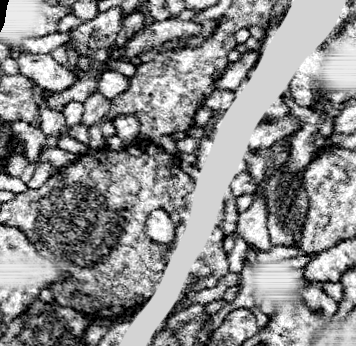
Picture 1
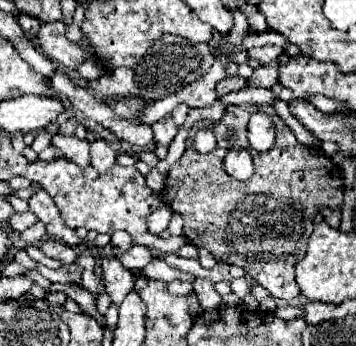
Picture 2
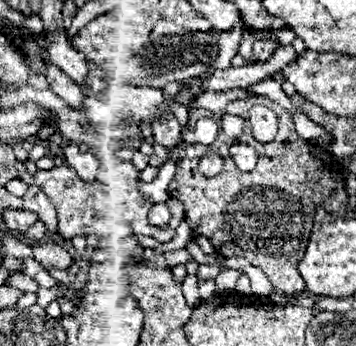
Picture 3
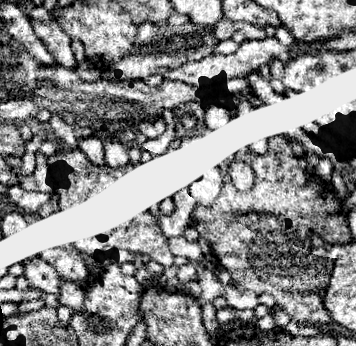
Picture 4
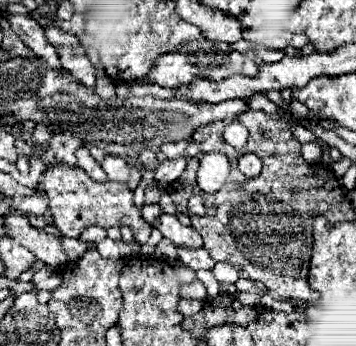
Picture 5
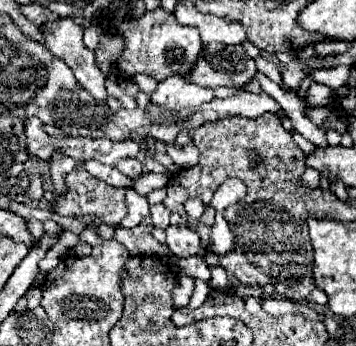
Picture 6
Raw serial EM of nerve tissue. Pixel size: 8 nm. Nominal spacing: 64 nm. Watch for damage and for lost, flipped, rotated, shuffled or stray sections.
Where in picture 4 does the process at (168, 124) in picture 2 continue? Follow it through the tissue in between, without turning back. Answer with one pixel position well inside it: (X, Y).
(152, 129)

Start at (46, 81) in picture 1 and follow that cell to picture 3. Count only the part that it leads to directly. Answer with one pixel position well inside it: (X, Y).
(126, 324)

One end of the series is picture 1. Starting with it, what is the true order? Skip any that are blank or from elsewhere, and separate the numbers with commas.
1, 2, 3, 4, 5, 6

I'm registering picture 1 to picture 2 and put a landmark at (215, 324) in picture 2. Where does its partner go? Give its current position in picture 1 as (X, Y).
(2, 142)

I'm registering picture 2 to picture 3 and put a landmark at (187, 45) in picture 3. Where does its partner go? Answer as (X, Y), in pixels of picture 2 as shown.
(187, 53)

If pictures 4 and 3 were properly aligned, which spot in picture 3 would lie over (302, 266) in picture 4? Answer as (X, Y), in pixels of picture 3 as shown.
(281, 231)

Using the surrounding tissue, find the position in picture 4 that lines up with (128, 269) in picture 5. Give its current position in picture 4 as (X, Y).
(147, 290)

